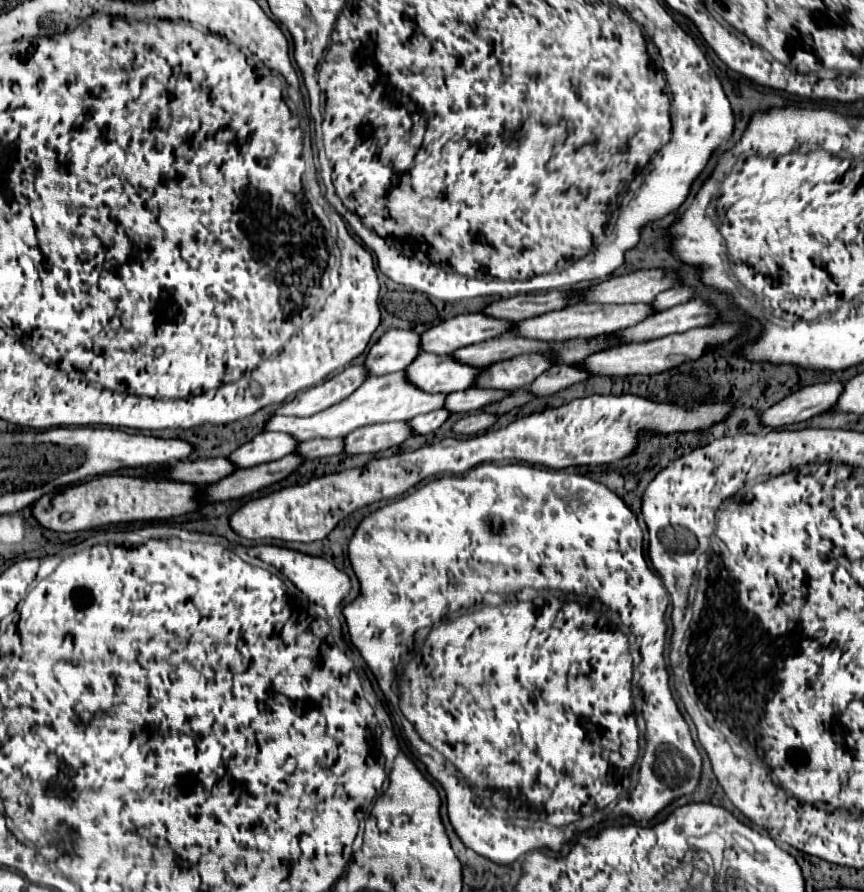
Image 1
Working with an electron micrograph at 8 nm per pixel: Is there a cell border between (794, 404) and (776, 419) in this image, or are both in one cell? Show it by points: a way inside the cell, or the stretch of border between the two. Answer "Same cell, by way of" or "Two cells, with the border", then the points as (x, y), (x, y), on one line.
Same cell, by way of (785, 412)

